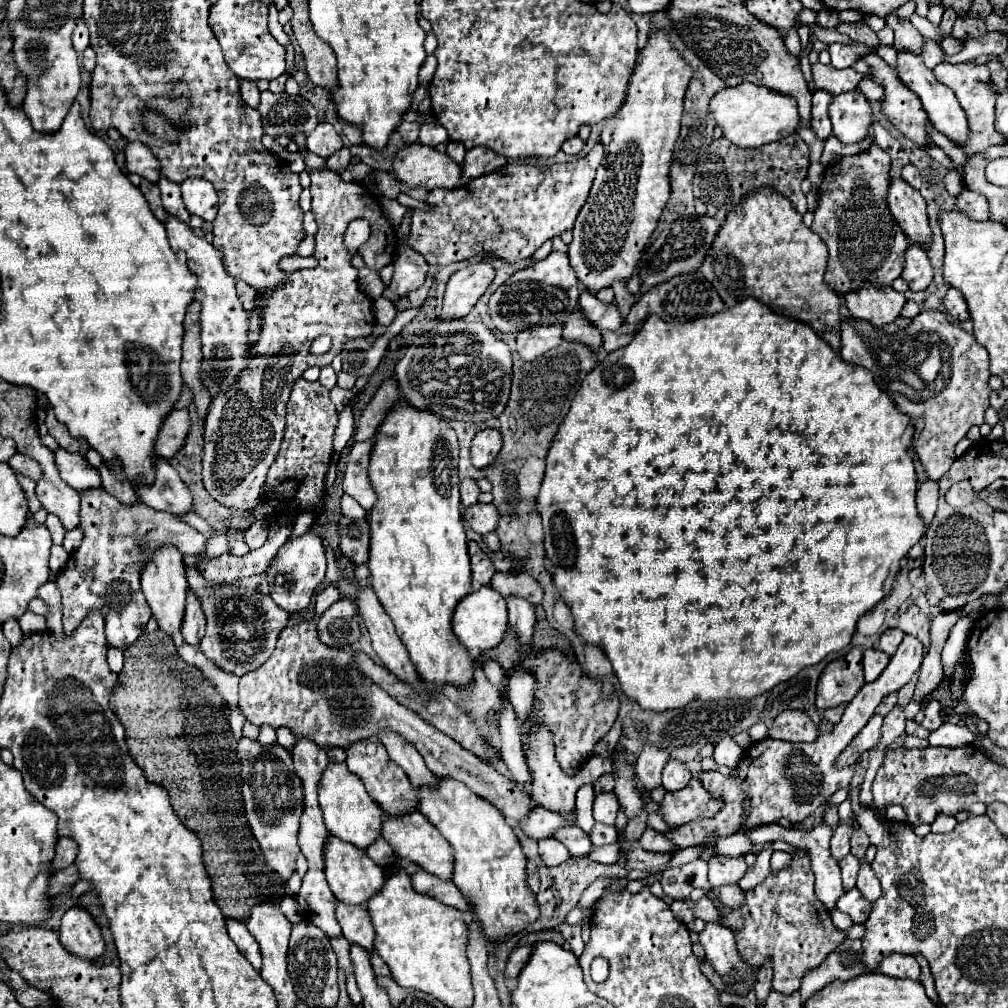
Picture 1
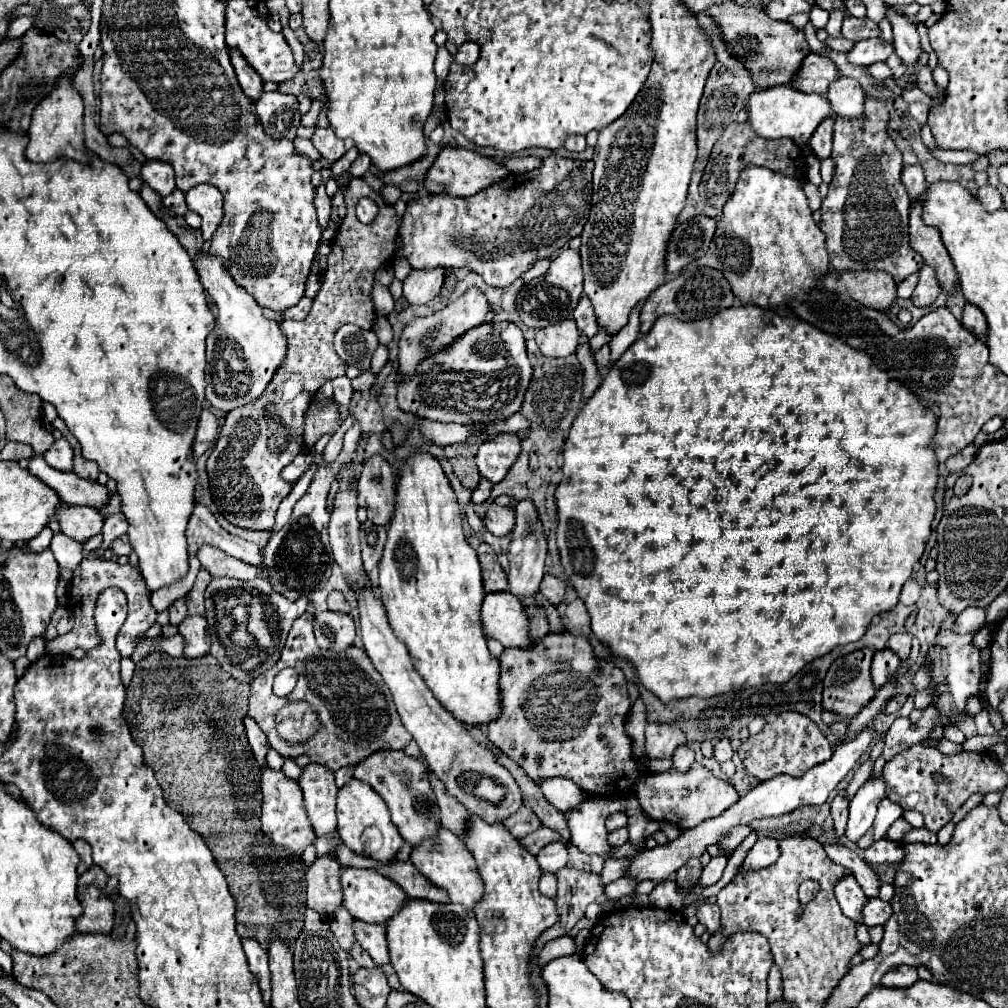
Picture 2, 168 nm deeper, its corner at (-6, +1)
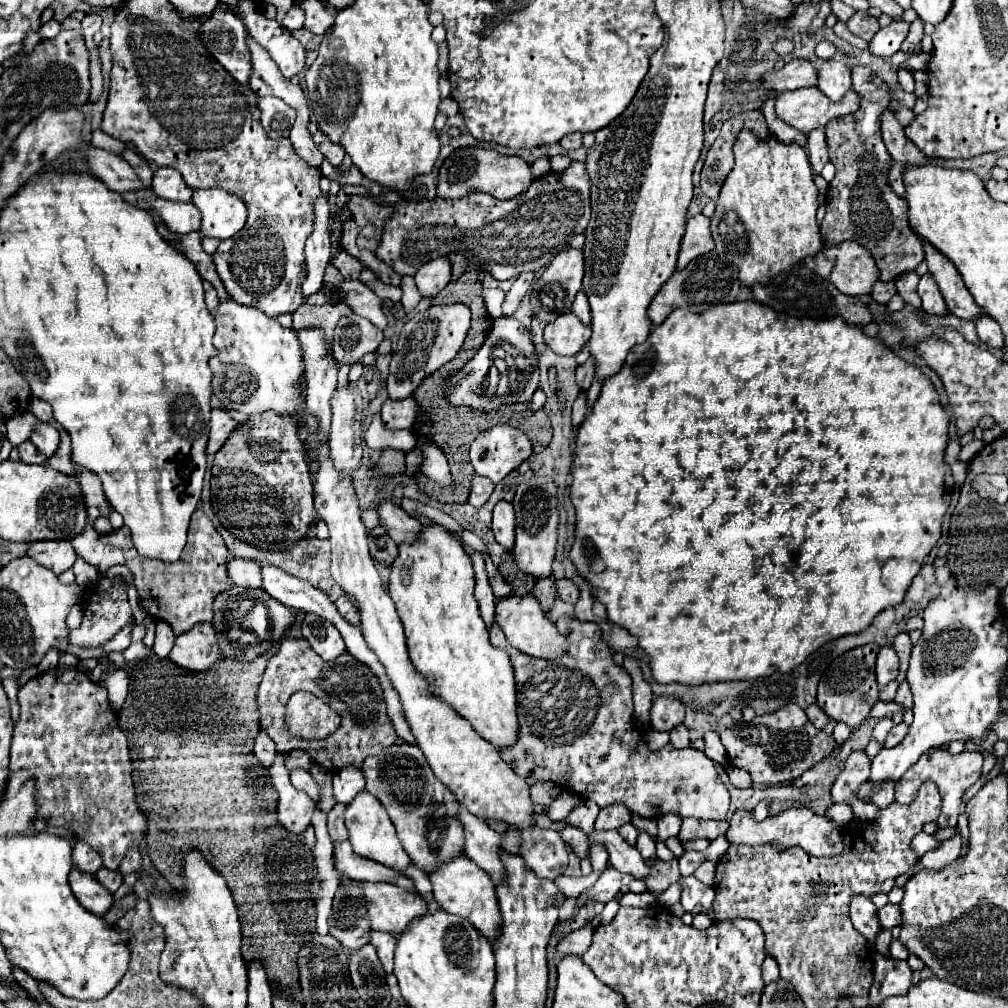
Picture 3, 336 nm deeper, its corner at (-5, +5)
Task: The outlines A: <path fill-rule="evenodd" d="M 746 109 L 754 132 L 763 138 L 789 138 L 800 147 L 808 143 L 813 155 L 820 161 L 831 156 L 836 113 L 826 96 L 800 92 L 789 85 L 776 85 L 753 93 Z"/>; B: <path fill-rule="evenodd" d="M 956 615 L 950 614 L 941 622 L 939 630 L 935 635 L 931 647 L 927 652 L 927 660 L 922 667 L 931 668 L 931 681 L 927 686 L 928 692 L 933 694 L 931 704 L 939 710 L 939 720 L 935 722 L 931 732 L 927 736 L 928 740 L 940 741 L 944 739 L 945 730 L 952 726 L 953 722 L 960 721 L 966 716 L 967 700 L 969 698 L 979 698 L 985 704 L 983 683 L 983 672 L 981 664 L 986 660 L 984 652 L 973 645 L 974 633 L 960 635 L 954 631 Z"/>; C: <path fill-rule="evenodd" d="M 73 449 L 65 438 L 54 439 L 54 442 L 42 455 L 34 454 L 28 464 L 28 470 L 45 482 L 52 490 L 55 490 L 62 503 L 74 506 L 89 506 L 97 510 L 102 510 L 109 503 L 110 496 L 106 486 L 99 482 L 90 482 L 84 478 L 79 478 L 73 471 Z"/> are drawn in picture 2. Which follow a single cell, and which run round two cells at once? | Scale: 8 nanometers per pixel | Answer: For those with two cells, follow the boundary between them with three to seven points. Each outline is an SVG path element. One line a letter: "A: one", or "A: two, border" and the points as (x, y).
A: two, border (833, 119), (825, 119), (814, 130), (808, 142)
B: one
C: two, border (42, 455), (52, 467), (71, 471)

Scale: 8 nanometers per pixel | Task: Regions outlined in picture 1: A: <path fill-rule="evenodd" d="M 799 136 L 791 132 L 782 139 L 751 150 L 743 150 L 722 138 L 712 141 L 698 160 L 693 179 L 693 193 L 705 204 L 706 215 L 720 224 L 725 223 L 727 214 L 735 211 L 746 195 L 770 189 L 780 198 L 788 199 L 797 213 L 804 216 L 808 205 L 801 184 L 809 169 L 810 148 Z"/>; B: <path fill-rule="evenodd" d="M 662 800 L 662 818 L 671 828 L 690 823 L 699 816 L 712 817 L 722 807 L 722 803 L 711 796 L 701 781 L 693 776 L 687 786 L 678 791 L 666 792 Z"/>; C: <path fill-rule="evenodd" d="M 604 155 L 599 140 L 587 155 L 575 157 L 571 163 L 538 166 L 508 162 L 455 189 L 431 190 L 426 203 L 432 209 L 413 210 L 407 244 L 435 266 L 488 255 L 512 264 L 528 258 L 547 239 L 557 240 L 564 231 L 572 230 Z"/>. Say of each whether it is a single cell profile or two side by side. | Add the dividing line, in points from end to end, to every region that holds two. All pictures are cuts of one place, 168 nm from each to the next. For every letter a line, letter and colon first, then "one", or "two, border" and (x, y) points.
A: one
B: one
C: one

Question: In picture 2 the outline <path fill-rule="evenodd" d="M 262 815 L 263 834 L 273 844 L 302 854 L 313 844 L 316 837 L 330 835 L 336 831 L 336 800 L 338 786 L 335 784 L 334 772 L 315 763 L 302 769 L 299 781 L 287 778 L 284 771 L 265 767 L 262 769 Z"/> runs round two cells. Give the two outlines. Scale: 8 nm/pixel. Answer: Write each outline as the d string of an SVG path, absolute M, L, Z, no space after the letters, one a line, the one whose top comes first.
M310 763L302 769L302 776L298 783L316 837L330 835L336 831L338 786L335 784L334 772L325 769L325 766Z
M265 767L262 769L260 783L262 788L262 815L260 821L263 834L273 844L296 852L296 854L302 854L305 849L313 844L316 834L312 822L309 821L298 781L287 778L284 771Z

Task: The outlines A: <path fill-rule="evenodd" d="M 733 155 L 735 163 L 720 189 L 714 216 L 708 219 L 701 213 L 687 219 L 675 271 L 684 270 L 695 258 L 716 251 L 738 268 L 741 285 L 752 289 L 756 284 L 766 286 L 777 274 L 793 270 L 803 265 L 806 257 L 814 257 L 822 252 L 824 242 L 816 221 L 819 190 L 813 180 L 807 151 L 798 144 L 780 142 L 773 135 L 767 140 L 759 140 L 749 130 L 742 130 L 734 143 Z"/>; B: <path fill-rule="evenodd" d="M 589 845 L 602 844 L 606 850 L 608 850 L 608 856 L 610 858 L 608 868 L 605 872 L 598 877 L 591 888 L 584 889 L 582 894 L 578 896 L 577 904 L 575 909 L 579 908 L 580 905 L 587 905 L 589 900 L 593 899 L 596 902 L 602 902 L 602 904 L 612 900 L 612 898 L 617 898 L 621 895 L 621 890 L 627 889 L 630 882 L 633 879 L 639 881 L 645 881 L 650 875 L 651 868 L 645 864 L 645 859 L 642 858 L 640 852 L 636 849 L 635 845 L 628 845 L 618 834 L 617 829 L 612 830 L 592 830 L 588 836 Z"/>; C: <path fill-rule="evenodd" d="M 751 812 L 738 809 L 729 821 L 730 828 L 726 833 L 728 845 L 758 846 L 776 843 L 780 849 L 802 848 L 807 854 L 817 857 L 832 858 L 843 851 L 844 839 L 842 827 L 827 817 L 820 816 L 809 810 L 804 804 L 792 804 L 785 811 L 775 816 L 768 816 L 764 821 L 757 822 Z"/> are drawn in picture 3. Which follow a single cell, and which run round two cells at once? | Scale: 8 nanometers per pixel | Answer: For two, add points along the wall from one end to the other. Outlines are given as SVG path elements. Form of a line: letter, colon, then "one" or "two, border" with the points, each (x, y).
A: two, border (711, 219), (710, 234), (714, 244), (713, 250)
B: two, border (609, 865), (615, 867), (620, 872), (629, 873), (633, 878)
C: one

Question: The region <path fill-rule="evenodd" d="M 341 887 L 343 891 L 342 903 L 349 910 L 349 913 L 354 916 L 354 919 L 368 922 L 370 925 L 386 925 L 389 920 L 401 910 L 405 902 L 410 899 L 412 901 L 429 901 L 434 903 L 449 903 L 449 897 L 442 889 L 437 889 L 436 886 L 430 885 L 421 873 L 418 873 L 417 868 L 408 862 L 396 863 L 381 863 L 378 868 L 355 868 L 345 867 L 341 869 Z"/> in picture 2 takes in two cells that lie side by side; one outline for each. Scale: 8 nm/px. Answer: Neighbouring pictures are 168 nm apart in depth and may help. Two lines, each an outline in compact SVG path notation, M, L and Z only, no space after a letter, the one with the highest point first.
M408 862L396 863L381 863L378 868L374 868L381 877L389 878L389 881L395 882L399 888L405 892L406 897L412 901L429 901L434 903L449 903L449 897L442 889L437 889L436 886L430 885L429 881L426 881L425 877L422 877L421 873L418 873L417 868L413 864Z
M345 867L341 869L342 903L354 919L370 925L386 925L408 900L405 892L389 878L381 877L371 868Z

